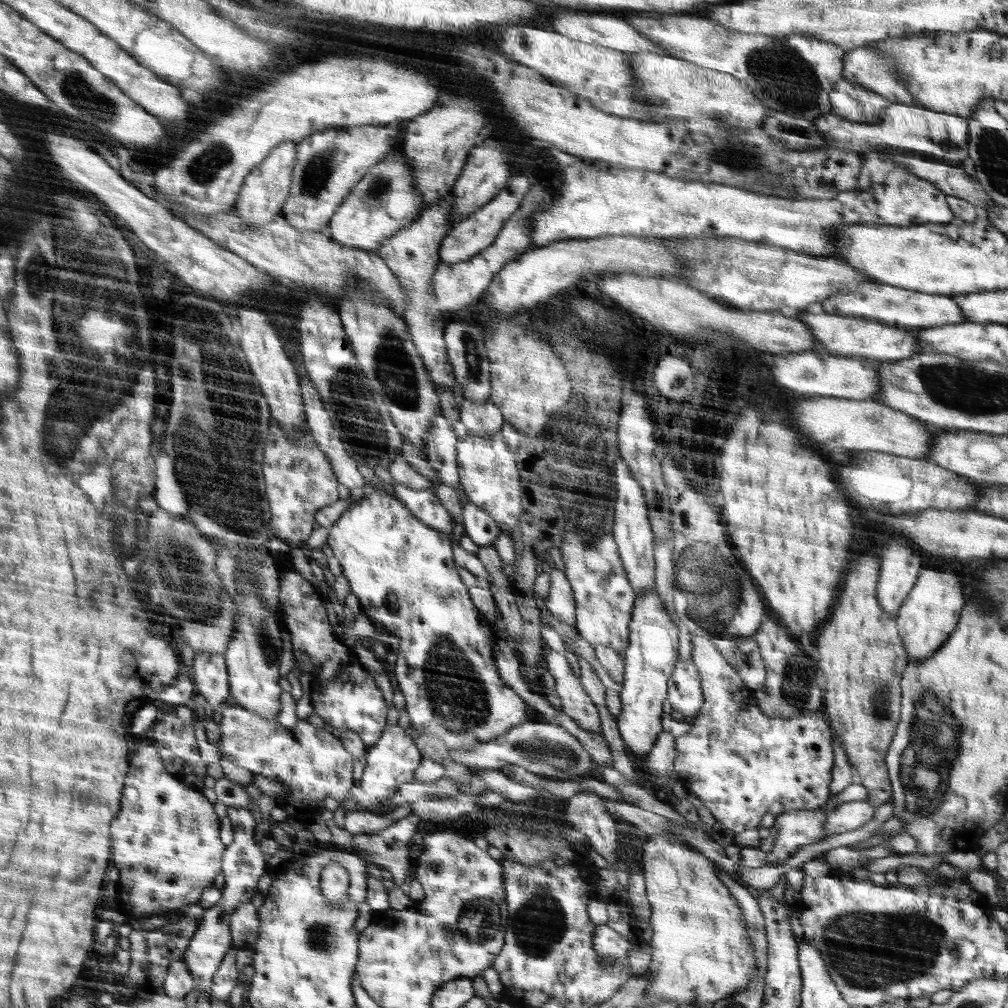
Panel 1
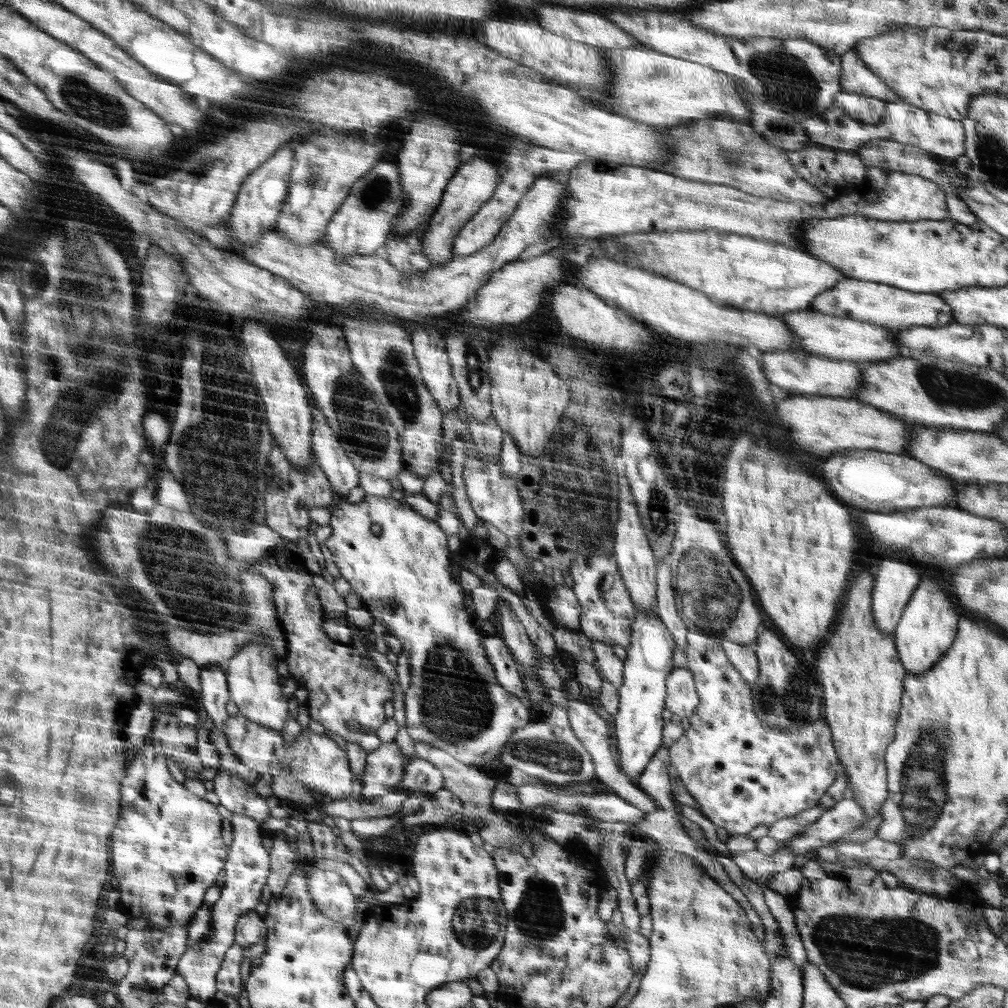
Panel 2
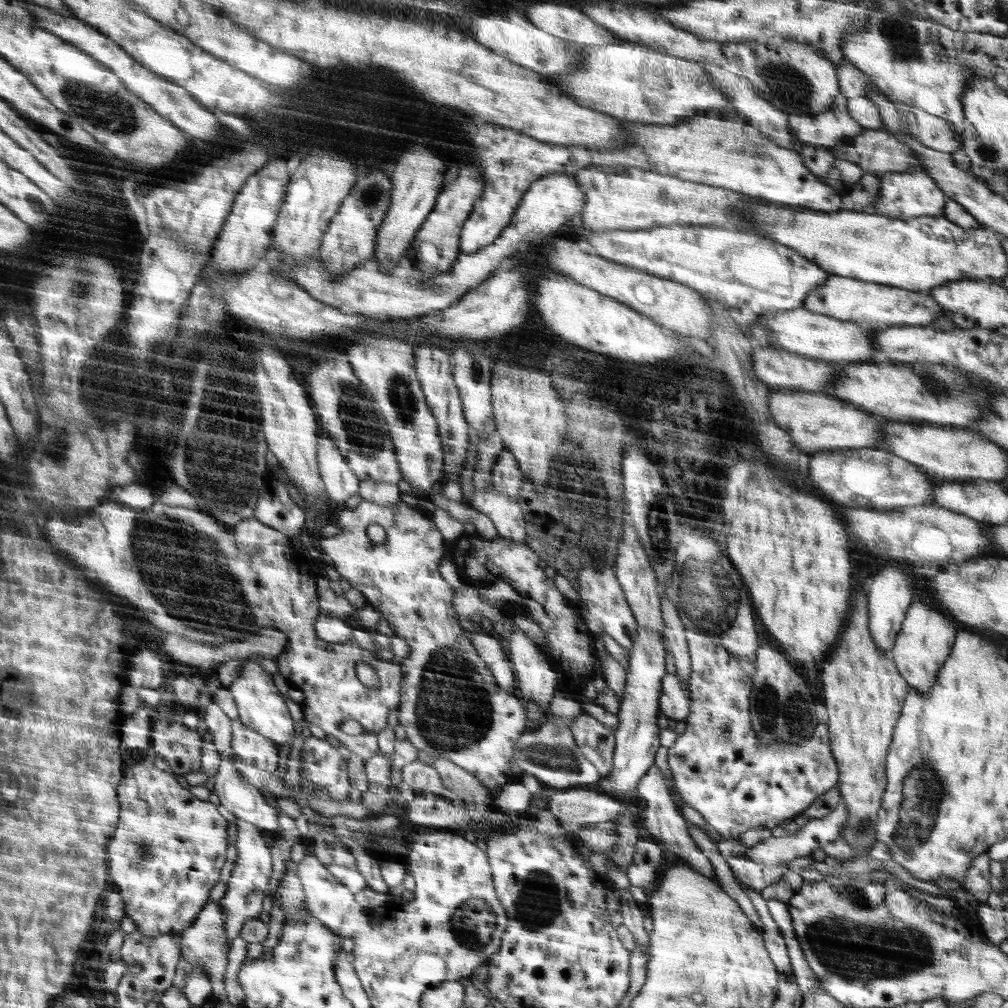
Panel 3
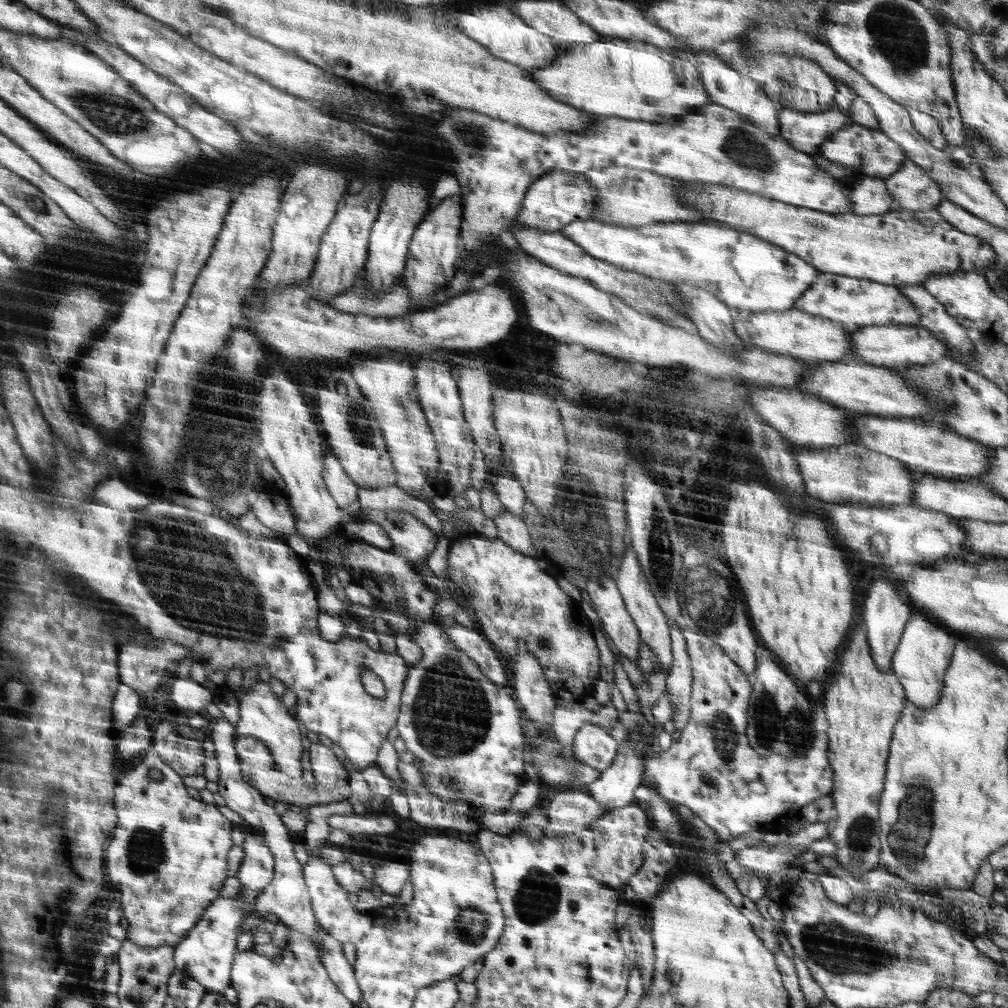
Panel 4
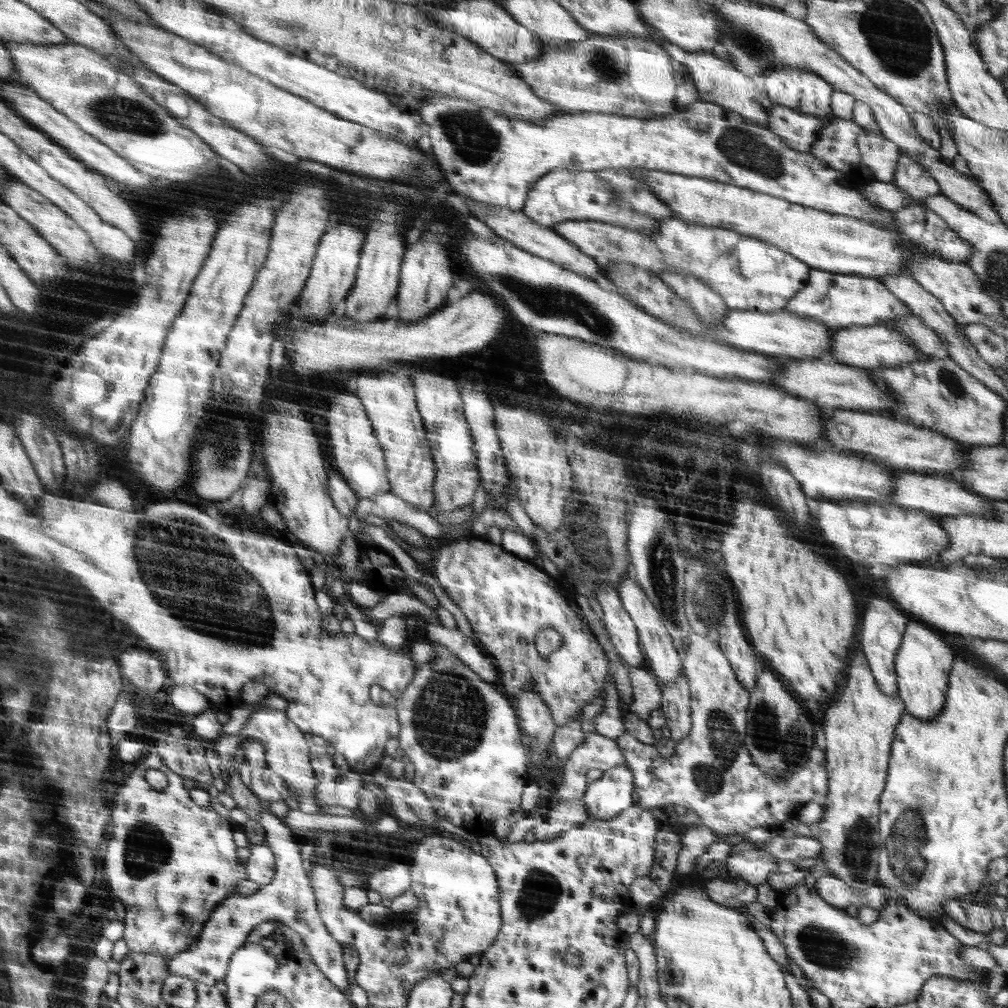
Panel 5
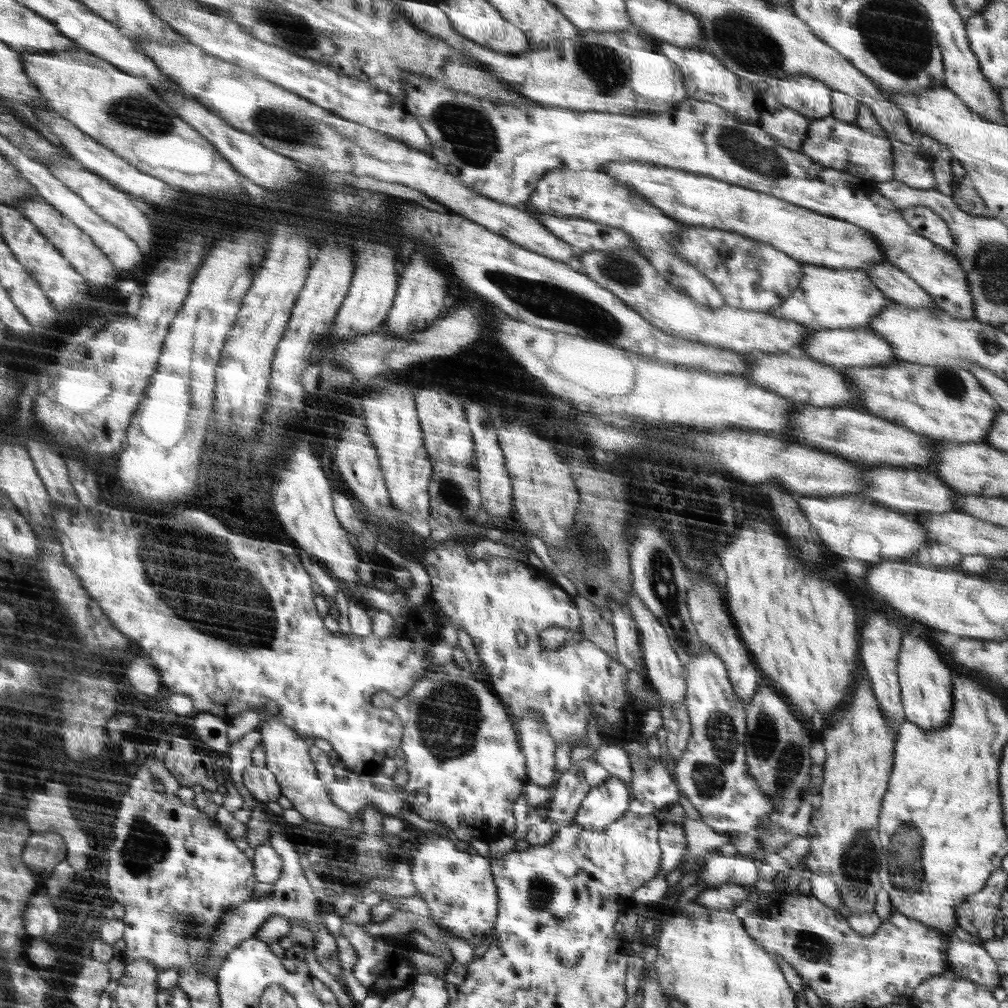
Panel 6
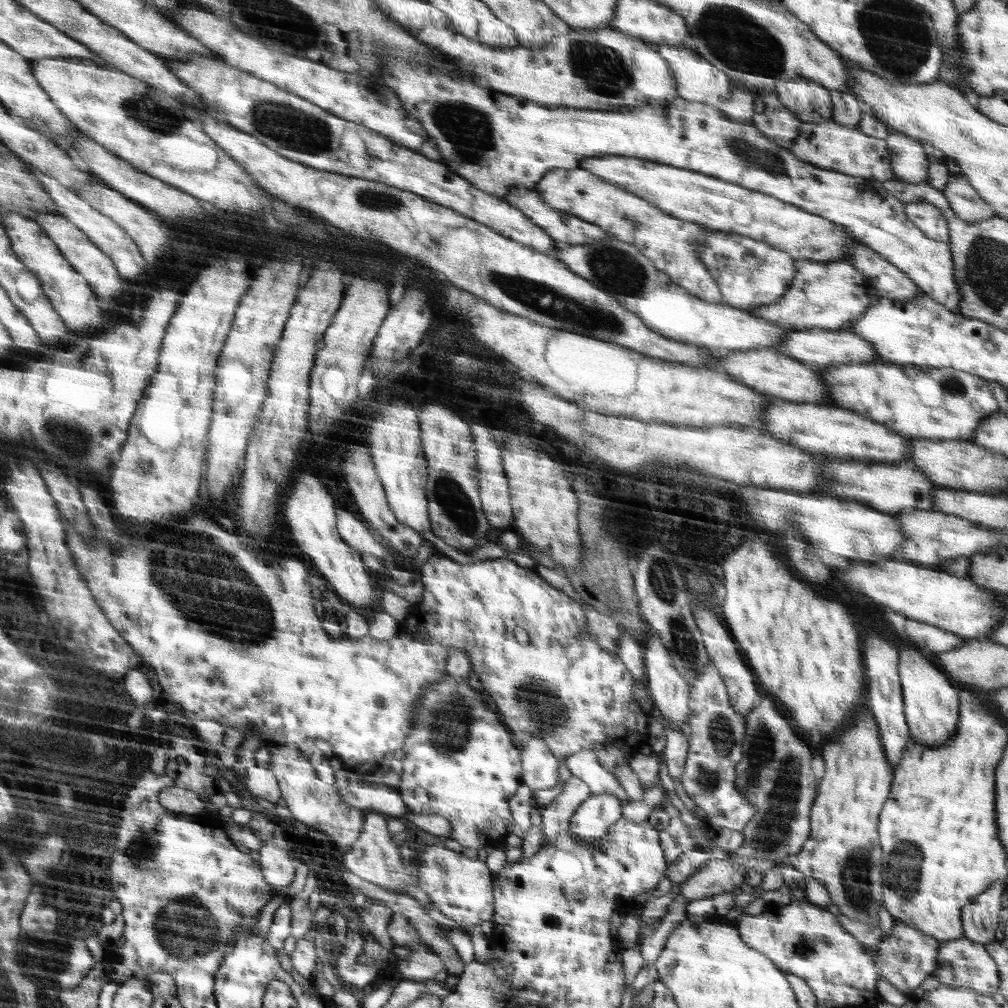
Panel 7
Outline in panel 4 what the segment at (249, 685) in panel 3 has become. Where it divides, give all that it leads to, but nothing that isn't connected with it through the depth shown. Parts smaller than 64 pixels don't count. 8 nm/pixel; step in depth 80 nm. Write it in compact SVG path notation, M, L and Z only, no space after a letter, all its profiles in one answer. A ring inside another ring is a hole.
M258 680L253 687L246 689L246 693L239 703L239 715L240 719L233 734L234 742L239 736L255 736L269 748L276 769L292 778L303 776L302 736L300 736L298 724L288 714L288 710L280 704L280 698L276 698L268 683Z

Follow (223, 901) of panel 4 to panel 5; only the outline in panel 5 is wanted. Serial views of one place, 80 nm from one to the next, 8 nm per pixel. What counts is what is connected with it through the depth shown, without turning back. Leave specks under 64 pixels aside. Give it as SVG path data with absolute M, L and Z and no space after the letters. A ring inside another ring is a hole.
M235 764L230 766L229 771L230 783L226 784L226 792L232 794L237 808L244 810L264 828L266 844L275 858L274 877L270 884L261 886L254 895L230 896L210 915L209 922L204 924L197 941L192 943L188 950L179 952L169 960L168 973L170 976L180 976L187 982L198 981L221 987L228 972L230 957L245 943L249 932L263 922L280 921L300 934L307 951L312 953L314 961L318 964L318 969L329 981L350 994L343 957L345 945L330 934L320 918L309 876L302 866L300 840L294 836L295 831L280 821L270 808L262 808L258 804L259 798L239 779L240 774L235 771Z

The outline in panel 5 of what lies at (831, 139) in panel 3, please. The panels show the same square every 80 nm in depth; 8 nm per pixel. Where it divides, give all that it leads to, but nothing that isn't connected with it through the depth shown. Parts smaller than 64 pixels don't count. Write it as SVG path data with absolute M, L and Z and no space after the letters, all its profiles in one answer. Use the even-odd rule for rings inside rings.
M773 104L767 129L785 139L786 146L800 152L809 152L821 128L836 116L812 116L793 108Z

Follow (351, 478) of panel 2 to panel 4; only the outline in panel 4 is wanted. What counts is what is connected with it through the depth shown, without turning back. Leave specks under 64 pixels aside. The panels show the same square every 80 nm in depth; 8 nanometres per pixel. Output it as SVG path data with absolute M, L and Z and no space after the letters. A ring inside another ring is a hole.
M329 448L324 458L323 477L326 489L341 509L347 510L354 501L358 500L358 487L344 472L338 457Z

